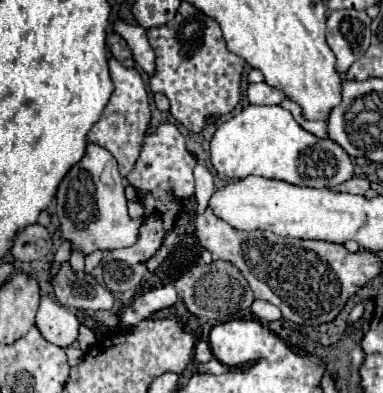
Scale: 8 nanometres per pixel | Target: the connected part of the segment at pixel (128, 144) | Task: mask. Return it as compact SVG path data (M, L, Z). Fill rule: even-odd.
M110 58L108 60L110 64L110 76L112 76L112 82L114 82L114 92L110 96L110 102L106 104L104 112L102 112L102 118L90 128L88 132L88 142L100 146L100 148L106 148L118 162L118 170L122 176L126 176L140 152L142 152L142 146L144 146L144 138L148 136L148 128L150 128L150 102L148 102L148 94L146 94L146 86L140 78L140 74L132 68L124 68L116 58Z

